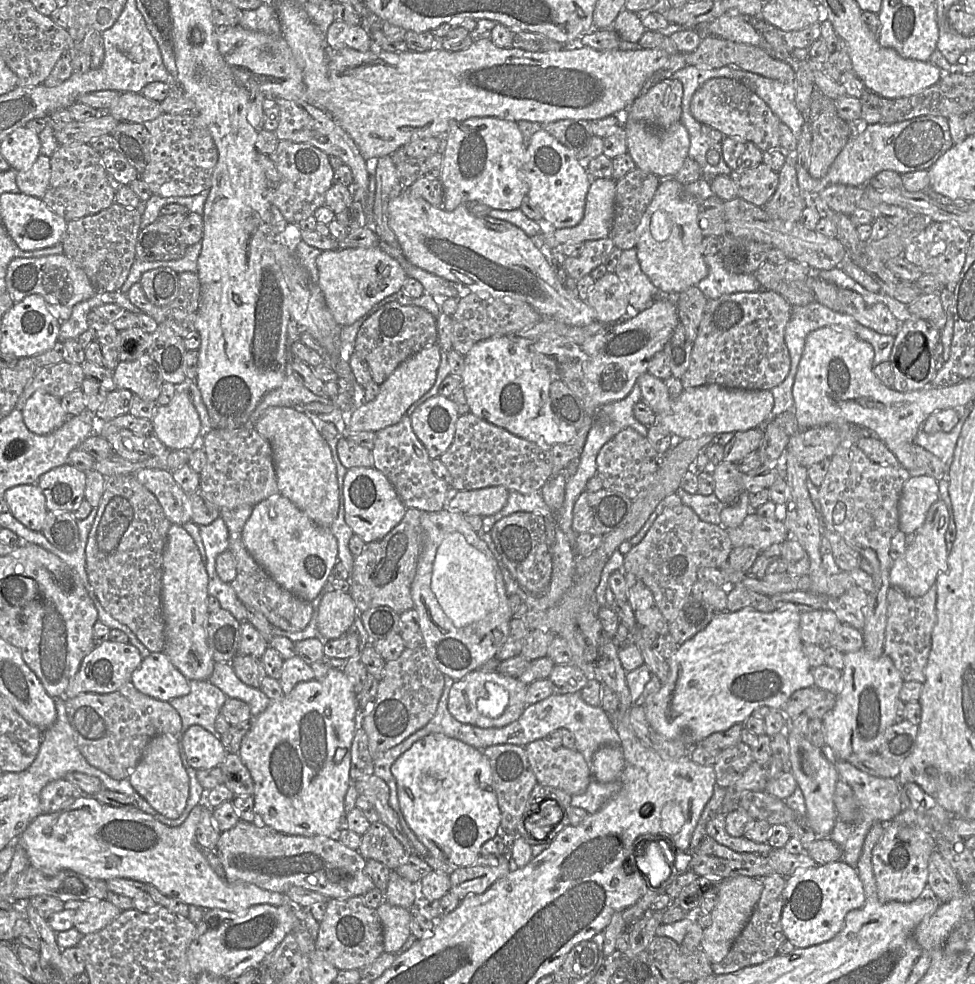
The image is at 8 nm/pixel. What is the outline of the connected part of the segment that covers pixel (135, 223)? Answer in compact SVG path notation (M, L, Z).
M114 202L94 215L67 222L61 242L64 255L85 272L97 293L121 290L136 258L141 219L142 215L137 209Z

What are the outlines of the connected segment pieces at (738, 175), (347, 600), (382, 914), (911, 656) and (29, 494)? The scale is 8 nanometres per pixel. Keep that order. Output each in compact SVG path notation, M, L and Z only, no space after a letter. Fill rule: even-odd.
M761 163L755 168L732 171L730 177L739 198L763 207L777 189L779 174Z
M328 591L320 599L317 609L317 629L323 641L337 639L346 634L359 615L348 592Z
M384 900L376 910L383 929L384 952L397 954L411 934L409 909Z
M934 583L921 597L910 597L890 586L887 591L886 628L883 654L893 661L903 680L924 683L925 669L931 649L932 631L936 624L937 587Z
M21 484L5 491L4 498L11 514L24 526L41 531L48 509L42 490L37 484Z

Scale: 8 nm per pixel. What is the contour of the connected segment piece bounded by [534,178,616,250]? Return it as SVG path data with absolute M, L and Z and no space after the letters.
M592 179L581 222L570 228L556 229L543 226L543 231L534 240L548 249L558 250L567 242L586 242L610 237L614 218L616 181Z

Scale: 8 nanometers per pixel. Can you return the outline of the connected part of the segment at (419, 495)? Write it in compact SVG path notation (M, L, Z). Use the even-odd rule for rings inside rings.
M404 415L399 423L375 433L372 454L374 467L389 479L407 508L417 508L423 512L438 512L447 508L451 487L434 473L432 459L415 434L409 415Z

